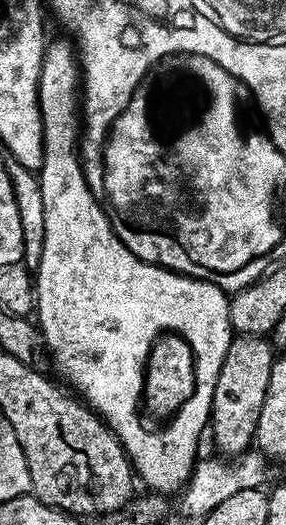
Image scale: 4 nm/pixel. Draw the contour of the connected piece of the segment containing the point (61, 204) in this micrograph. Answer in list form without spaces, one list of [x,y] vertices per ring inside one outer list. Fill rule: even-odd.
[[[57,39],[53,43],[52,40],[45,48],[41,76],[39,77],[39,109],[43,121],[43,165],[39,172],[39,178],[43,189],[43,229],[45,230],[45,236],[43,237],[43,257],[35,269],[35,322],[41,328],[41,333],[45,337],[45,349],[48,358],[51,363],[53,359],[54,369],[62,375],[60,378],[105,420],[109,430],[117,436],[117,440],[123,445],[123,449],[126,455],[129,456],[129,461],[133,464],[134,472],[139,476],[140,482],[142,479],[149,486],[146,488],[150,492],[169,497],[172,496],[172,491],[173,494],[180,492],[186,481],[191,477],[195,460],[198,458],[197,446],[203,443],[203,436],[200,433],[179,433],[183,423],[201,423],[206,428],[211,423],[215,381],[219,377],[219,369],[223,365],[223,357],[227,353],[231,338],[231,328],[229,326],[230,296],[218,289],[214,283],[208,283],[205,279],[192,279],[190,275],[178,275],[177,272],[168,271],[165,267],[156,267],[150,263],[145,263],[139,257],[135,257],[135,253],[131,253],[131,249],[127,249],[123,245],[123,241],[119,241],[118,232],[109,223],[109,218],[105,216],[105,210],[97,201],[97,196],[92,195],[89,191],[89,186],[85,180],[85,171],[81,167],[79,140],[83,130],[83,95],[79,88],[82,83],[83,76],[79,66],[79,55],[74,44],[69,41],[64,43],[61,39]],[[164,335],[169,338],[169,352],[166,353],[165,359],[161,359],[160,349],[153,346]]]

